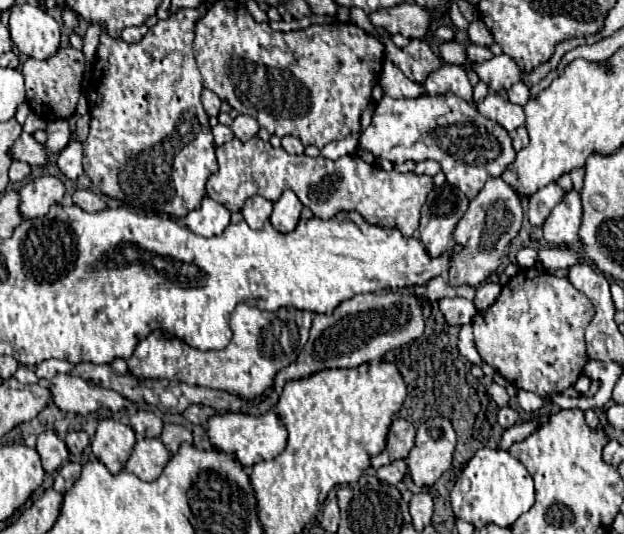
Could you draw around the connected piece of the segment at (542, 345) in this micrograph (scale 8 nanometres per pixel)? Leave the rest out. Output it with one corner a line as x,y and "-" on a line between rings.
525,268
511,276
507,284
503,284
499,298
485,312
475,314
475,346
481,358
515,388
533,392
541,398
549,398
553,394
563,394
583,376
583,368
589,362
589,356
585,352
585,328
593,316
595,308
589,298
585,298
585,294
581,294
567,278
557,278
549,272
539,272
537,268

